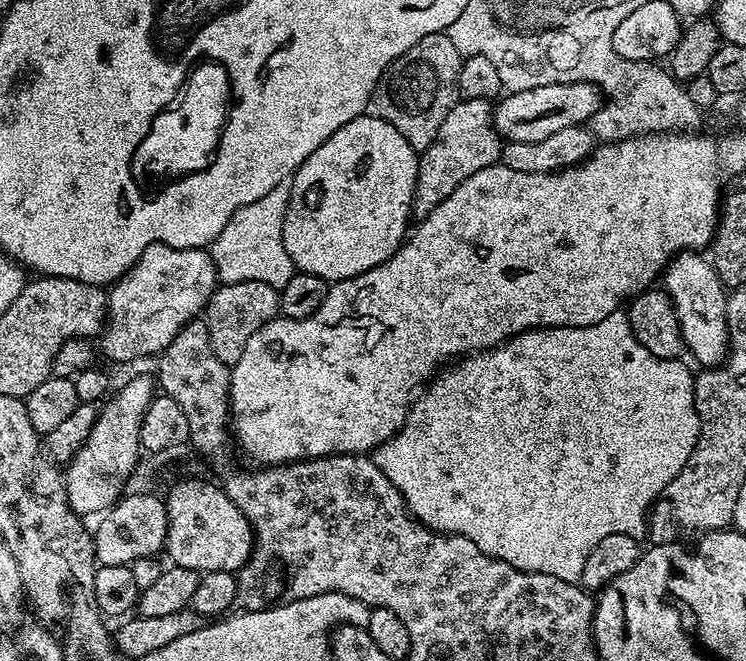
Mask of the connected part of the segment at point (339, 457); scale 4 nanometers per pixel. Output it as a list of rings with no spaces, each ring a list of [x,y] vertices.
[[[337,454],[319,456],[313,460],[298,460],[291,464],[264,466],[260,472],[236,472],[222,481],[225,494],[246,514],[252,526],[254,547],[252,557],[246,561],[236,577],[236,603],[240,612],[257,612],[263,608],[273,607],[281,602],[300,600],[300,560],[288,558],[288,540],[296,536],[300,540],[300,500],[304,496],[348,496],[356,483],[364,484],[364,488],[385,488],[390,482],[386,474],[376,465],[375,459],[364,454]]]

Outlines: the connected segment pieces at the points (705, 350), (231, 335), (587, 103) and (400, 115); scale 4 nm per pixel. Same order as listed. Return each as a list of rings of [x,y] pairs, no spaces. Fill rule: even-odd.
[[[692,250],[677,255],[663,273],[662,288],[672,299],[687,355],[692,355],[700,366],[715,366],[728,353],[726,306],[729,293],[718,278],[711,259],[704,257],[703,260],[700,256],[703,255]]]
[[[233,279],[229,284],[221,283],[212,297],[208,299],[206,319],[208,333],[212,339],[212,349],[225,362],[235,362],[240,351],[246,346],[250,334],[254,334],[271,320],[277,319],[280,310],[280,293],[266,282],[238,282]]]
[[[595,84],[534,86],[534,90],[508,92],[495,105],[492,121],[498,134],[505,141],[542,142],[546,138],[550,138],[550,134],[554,134],[557,130],[566,130],[566,126],[571,124],[587,125],[594,113],[599,111],[601,105],[602,92]]]
[[[435,32],[422,42],[410,46],[406,54],[402,54],[380,79],[375,92],[372,93],[371,107],[375,115],[382,117],[406,142],[410,142],[417,154],[425,152],[436,141],[436,135],[442,130],[442,122],[446,122],[446,114],[461,99],[458,86],[458,74],[462,57],[450,42],[450,38],[442,32]]]

